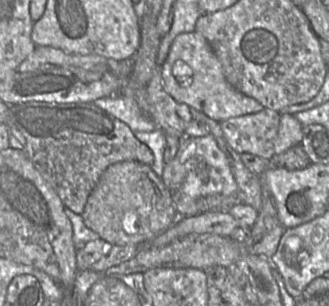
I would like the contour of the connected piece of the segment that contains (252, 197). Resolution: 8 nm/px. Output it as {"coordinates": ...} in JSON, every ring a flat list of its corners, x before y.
{"coordinates":[[191,108,191,114,195,120,202,121,208,126,210,134,214,136,219,148,226,155,238,186,240,201,259,211,262,207,262,188,259,175,247,169,240,159,240,154,229,145,220,122,194,108]]}

